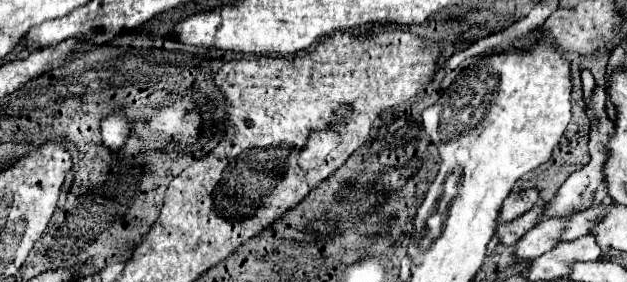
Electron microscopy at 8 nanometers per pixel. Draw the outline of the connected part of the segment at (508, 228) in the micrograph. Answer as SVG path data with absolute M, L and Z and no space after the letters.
M542 205L532 207L528 213L524 213L522 217L518 217L506 225L498 225L496 235L498 235L500 243L502 245L516 243L522 237L522 233L526 233L530 227L534 227L534 223L538 223L538 211L542 211Z

